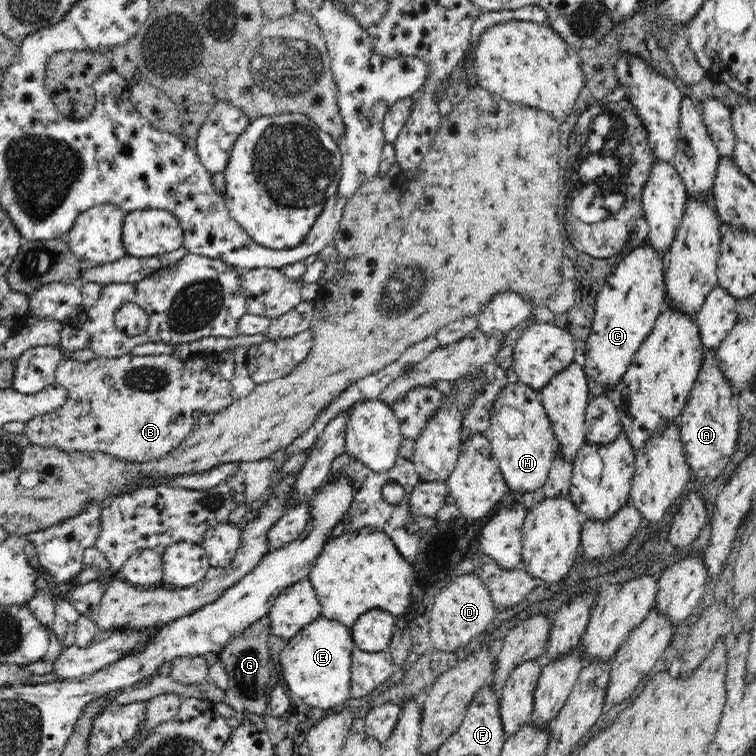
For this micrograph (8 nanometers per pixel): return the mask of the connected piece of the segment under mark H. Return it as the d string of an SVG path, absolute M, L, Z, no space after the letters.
M522 383L508 384L503 391L500 391L494 406L491 408L491 426L484 434L490 441L492 454L498 461L498 466L508 488L525 494L544 486L552 461L559 452L559 446L538 392Z

